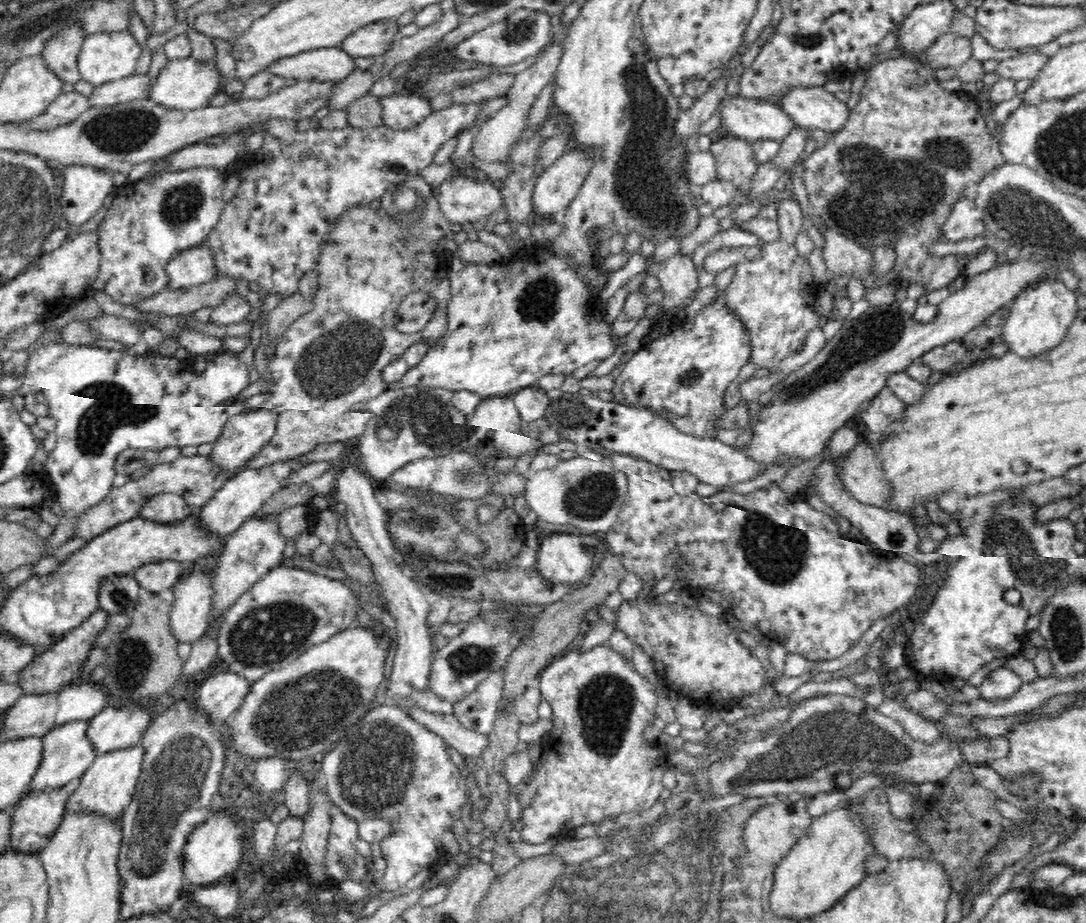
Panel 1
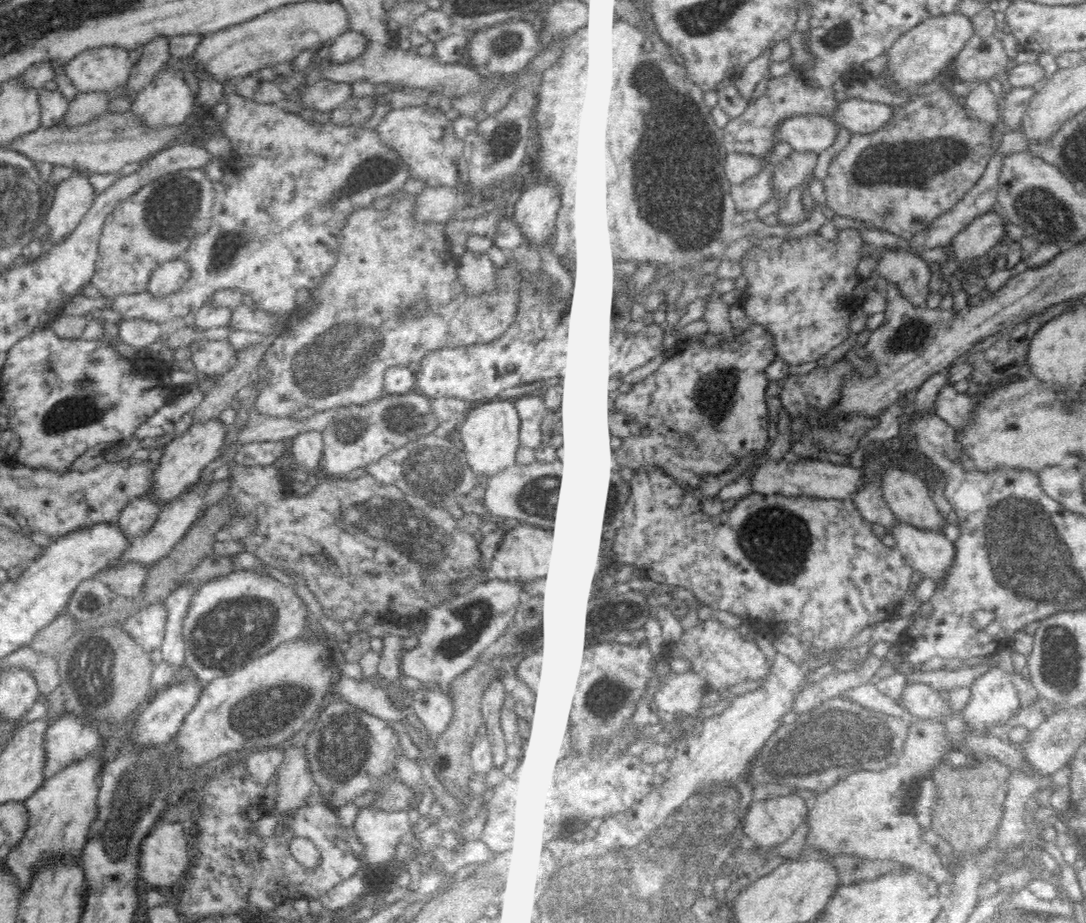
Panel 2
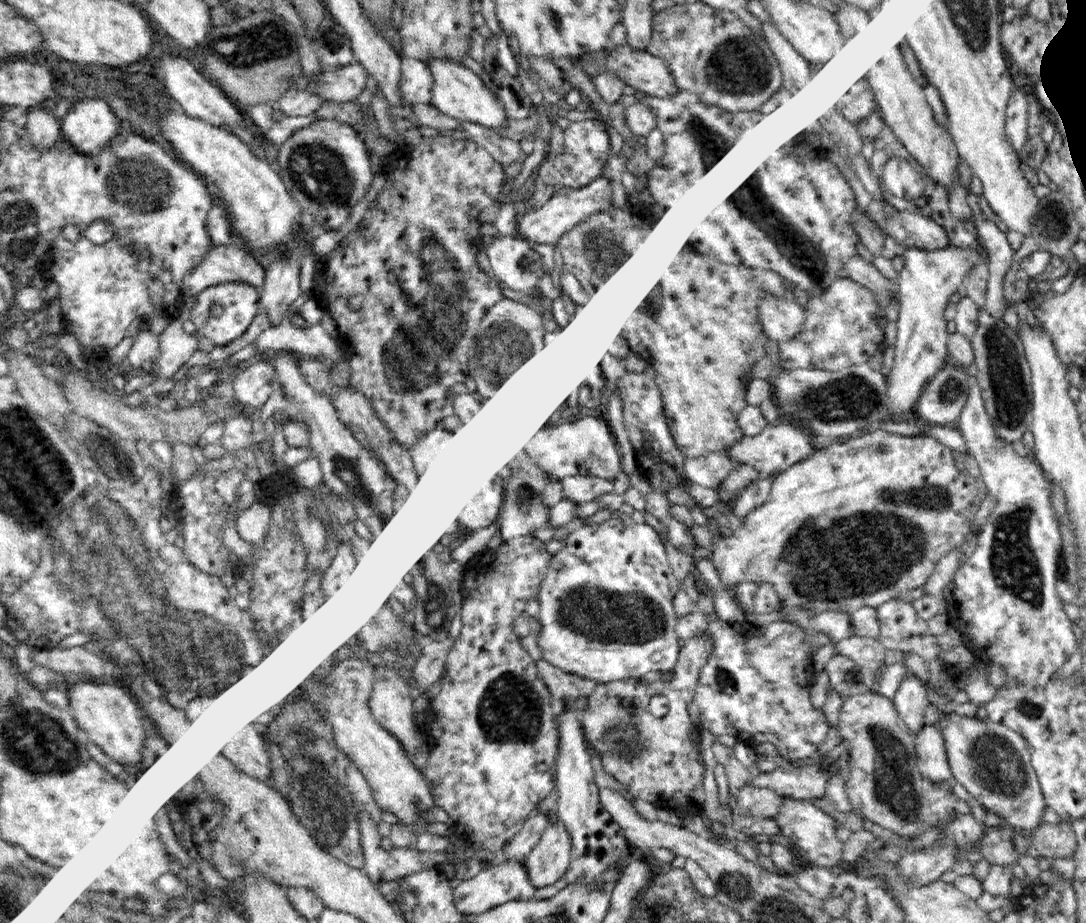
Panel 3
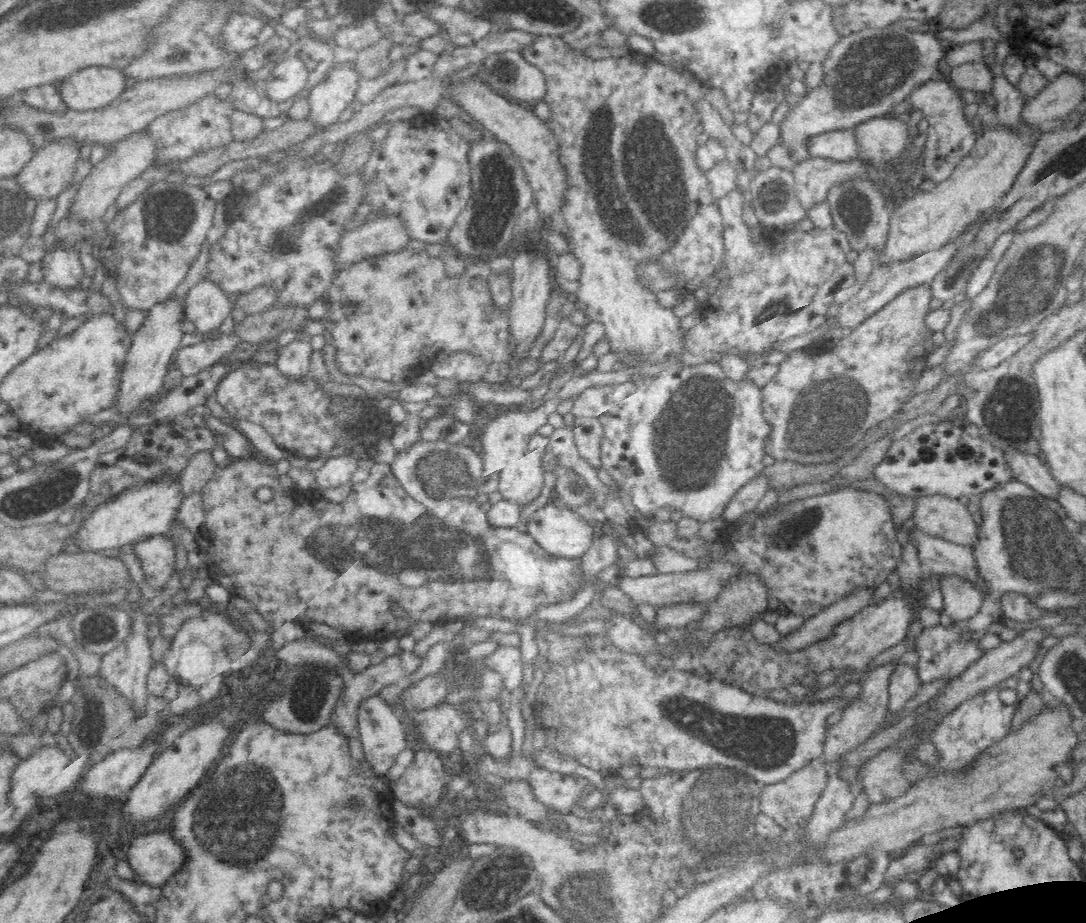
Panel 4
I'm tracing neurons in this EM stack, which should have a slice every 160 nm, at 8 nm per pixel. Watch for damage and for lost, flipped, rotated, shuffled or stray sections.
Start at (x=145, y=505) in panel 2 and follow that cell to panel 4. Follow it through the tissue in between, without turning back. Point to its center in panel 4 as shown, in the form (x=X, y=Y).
(x=157, y=553)

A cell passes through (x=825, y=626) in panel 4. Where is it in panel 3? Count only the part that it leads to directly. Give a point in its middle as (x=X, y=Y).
(x=391, y=703)

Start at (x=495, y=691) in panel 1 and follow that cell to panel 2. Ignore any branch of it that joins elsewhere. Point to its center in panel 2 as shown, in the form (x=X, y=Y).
(x=434, y=707)

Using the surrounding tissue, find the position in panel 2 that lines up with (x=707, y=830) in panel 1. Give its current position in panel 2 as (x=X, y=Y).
(x=699, y=828)

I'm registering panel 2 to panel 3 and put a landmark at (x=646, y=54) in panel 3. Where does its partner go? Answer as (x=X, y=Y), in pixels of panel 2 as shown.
(x=138, y=298)

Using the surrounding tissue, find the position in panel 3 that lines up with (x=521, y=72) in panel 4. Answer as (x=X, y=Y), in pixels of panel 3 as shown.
(x=943, y=408)

